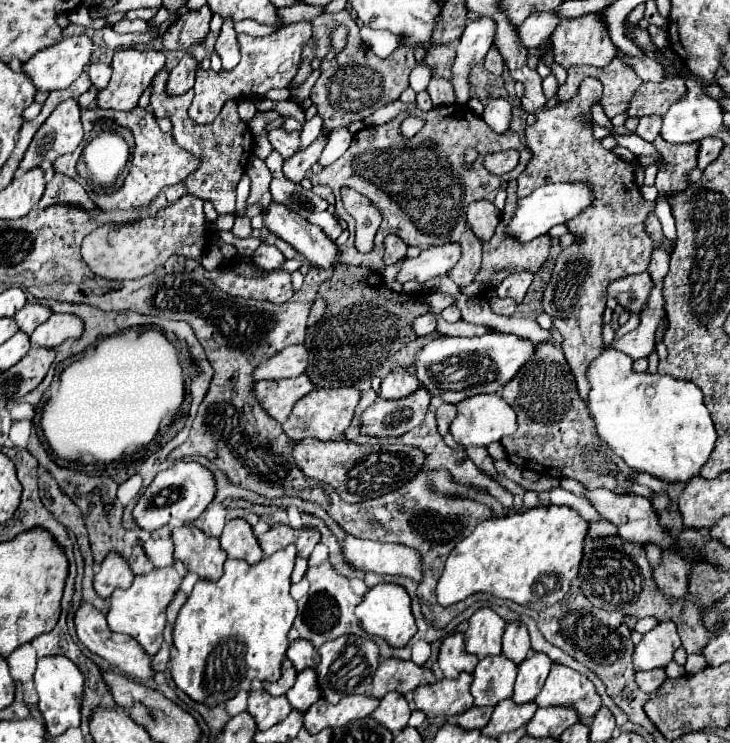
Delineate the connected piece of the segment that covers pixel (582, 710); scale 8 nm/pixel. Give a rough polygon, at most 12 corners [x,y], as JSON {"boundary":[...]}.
{"boundary":[[553,664],[539,708],[575,708],[591,726],[601,698],[583,674]]}

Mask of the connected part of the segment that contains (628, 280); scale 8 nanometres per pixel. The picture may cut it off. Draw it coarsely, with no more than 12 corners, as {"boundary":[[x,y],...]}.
{"boundary":[[647,272],[619,278],[607,296],[629,312],[639,312],[651,292]]}

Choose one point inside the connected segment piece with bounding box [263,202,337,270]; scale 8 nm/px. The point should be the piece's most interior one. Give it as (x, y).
(307, 239)

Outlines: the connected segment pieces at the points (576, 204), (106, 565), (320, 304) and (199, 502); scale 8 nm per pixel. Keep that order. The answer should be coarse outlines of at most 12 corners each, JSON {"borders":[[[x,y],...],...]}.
{"borders":[[[587,184],[519,198],[505,236],[531,242],[593,202]],[[109,554],[95,574],[93,588],[105,600],[115,588],[133,582],[127,560]],[[321,298],[313,302],[309,310],[307,326],[323,316],[325,302]],[[197,462],[159,472],[133,508],[149,532],[189,522],[215,496]]]}

